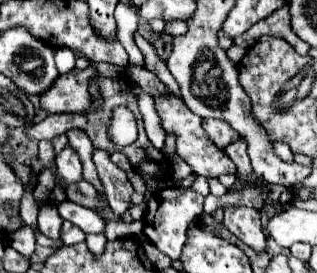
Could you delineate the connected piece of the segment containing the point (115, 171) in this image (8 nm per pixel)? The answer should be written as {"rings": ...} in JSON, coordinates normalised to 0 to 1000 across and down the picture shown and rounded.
{"rings":[[[297,549],[290,586],[309,615],[309,645],[322,659],[328,711],[334,711],[347,762],[360,769],[360,784],[391,784],[410,762],[410,747],[416,747],[410,725],[423,711],[423,689],[404,667],[397,630],[379,608],[366,608],[347,586],[347,564],[328,549]]]}

